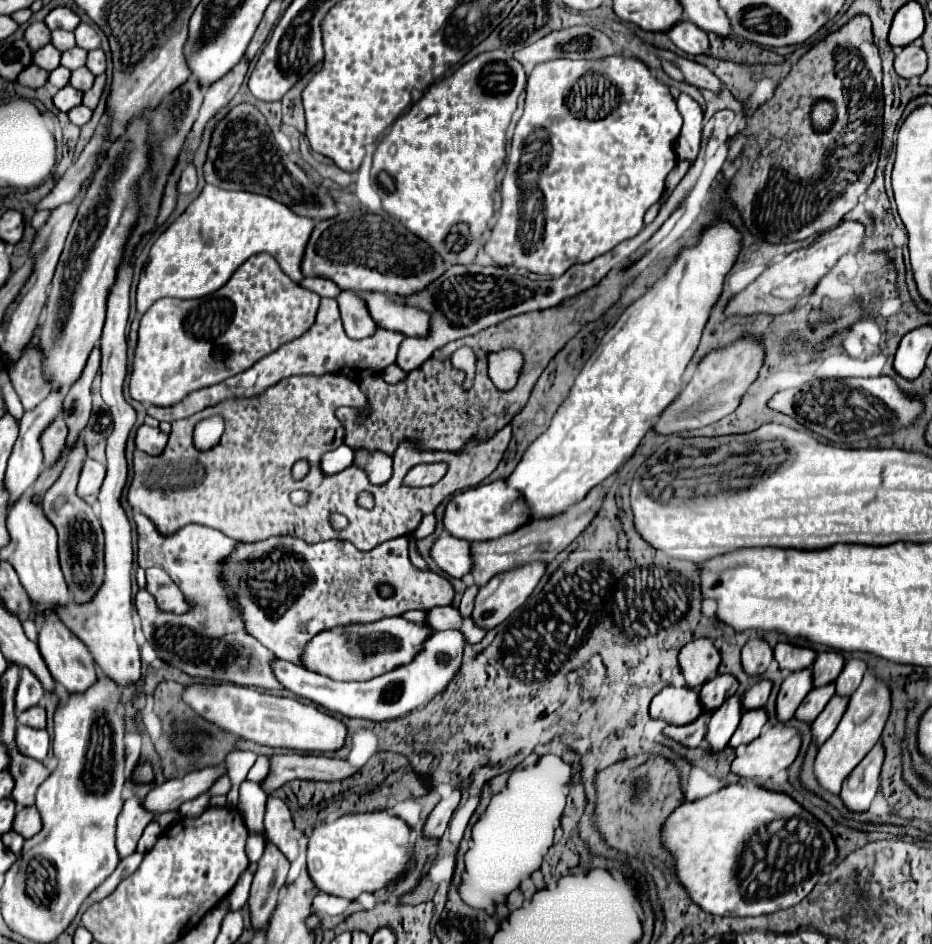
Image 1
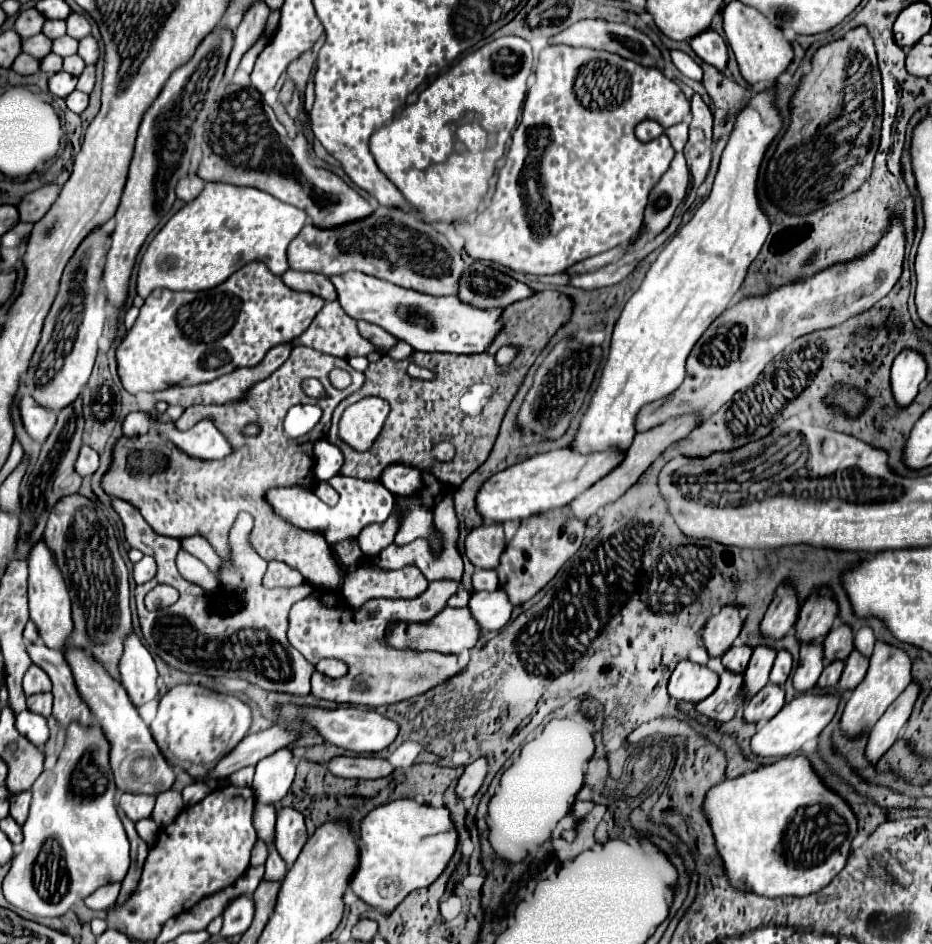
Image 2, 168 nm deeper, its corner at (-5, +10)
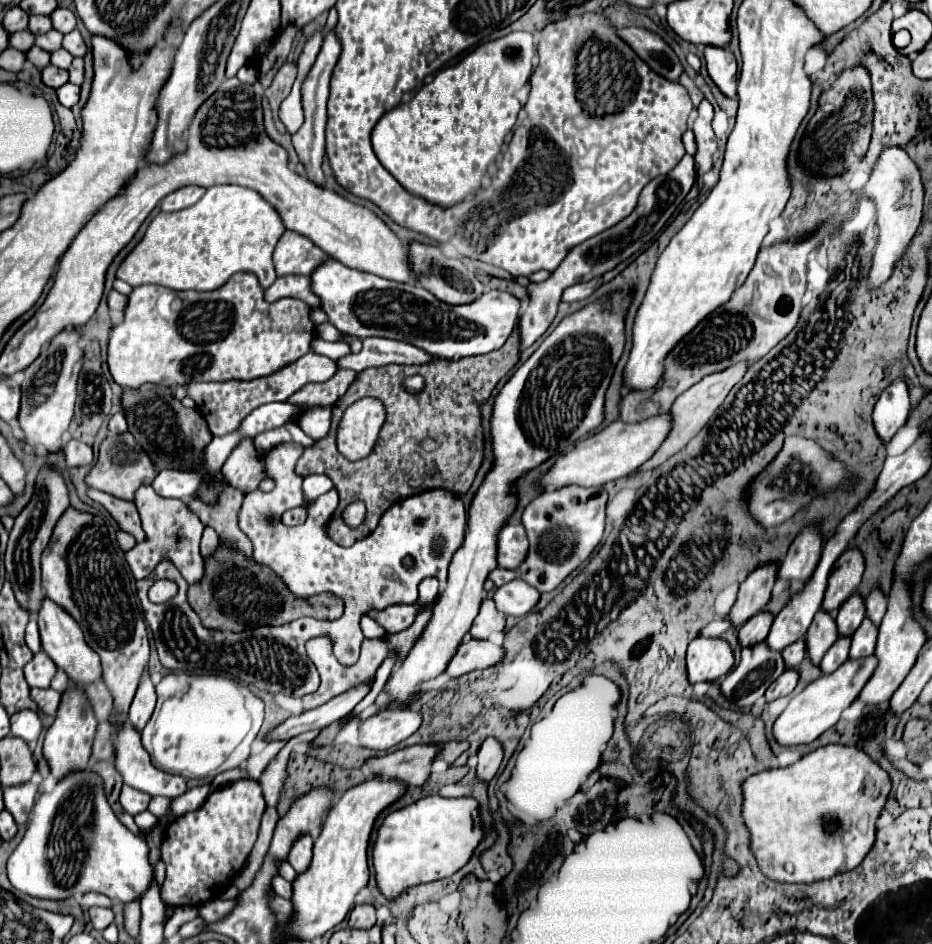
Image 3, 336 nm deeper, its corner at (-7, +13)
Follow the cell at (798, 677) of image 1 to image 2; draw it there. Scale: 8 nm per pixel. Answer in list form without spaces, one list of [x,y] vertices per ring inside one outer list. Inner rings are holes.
[[[822,641],[800,645],[800,663],[798,663],[798,669],[796,669],[794,677],[792,677],[794,689],[798,693],[810,691],[816,685],[822,669],[824,669],[824,663],[822,663]]]

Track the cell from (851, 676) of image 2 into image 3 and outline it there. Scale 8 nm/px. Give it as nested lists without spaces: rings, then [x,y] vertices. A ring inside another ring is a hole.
[[[866,618],[862,622],[862,626],[856,630],[856,634],[852,636],[850,658],[866,658],[866,656],[874,654],[876,636],[878,636],[878,628],[872,626],[872,622],[868,622],[868,618]]]

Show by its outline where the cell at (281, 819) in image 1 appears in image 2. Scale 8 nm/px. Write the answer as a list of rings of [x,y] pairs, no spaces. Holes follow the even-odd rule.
[[[280,807],[276,819],[276,849],[288,867],[298,859],[306,839],[304,815],[294,807]]]

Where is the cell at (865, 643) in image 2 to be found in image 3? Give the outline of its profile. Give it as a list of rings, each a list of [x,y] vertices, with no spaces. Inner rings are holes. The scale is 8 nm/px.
[[[876,584],[876,586],[870,590],[868,598],[866,598],[866,616],[868,616],[876,626],[880,624],[880,620],[882,620],[882,616],[884,616],[884,612],[886,612],[886,602],[888,602],[886,594],[884,594],[882,588]]]

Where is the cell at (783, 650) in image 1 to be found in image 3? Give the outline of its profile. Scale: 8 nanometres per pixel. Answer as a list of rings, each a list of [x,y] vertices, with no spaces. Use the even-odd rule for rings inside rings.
[[[850,546],[834,564],[830,578],[828,578],[828,588],[826,596],[822,602],[822,608],[832,612],[840,608],[840,604],[856,592],[860,580],[864,574],[864,556],[856,546]]]

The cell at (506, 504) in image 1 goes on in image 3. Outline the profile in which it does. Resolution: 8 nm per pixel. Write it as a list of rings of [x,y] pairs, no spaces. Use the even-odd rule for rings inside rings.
[[[664,412],[652,418],[646,418],[642,422],[626,424],[622,420],[612,422],[604,430],[584,438],[574,446],[568,454],[560,456],[558,462],[550,468],[542,484],[552,490],[566,484],[580,484],[580,486],[602,486],[610,480],[618,480],[622,476],[632,474],[636,468],[640,468],[652,454],[660,448],[660,442],[668,436],[668,430],[672,430],[672,414]]]

